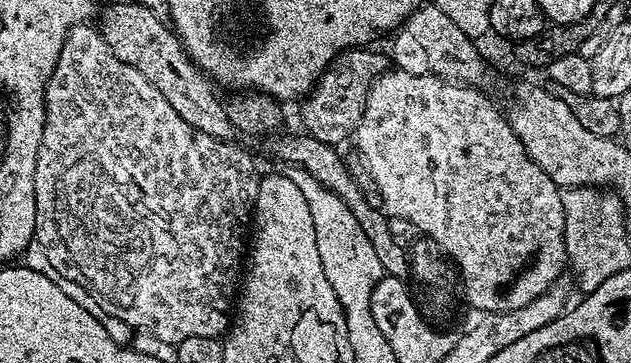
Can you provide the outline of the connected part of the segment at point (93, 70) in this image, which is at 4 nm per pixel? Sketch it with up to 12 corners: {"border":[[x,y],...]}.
{"border":[[90,23],[43,94],[52,273],[222,337],[260,173]]}

